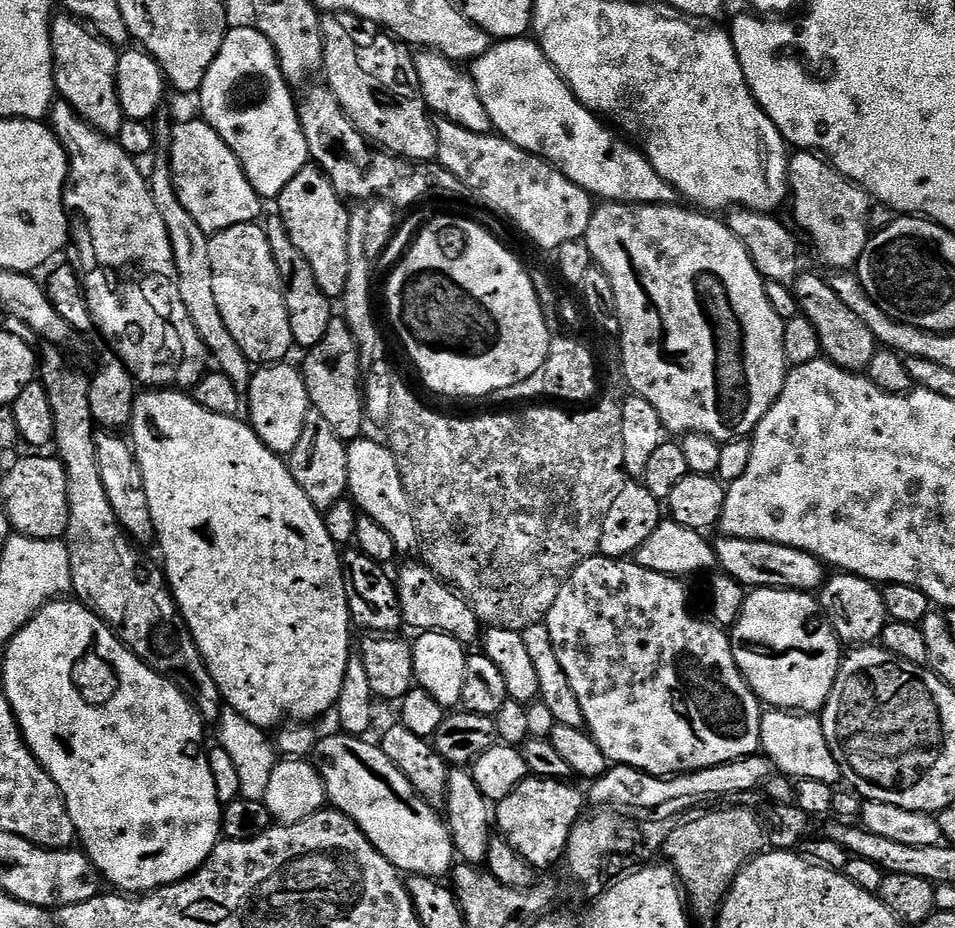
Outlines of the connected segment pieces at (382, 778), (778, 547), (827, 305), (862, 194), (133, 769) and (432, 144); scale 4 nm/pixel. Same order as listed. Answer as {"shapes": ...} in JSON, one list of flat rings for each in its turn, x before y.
{"shapes":[[[347,734,327,736,318,745,318,767,320,776,328,791,331,807,335,811,346,814,366,834,366,838,382,853,401,874,419,874,425,878,444,878,453,871,457,859,456,847,452,845,452,836,448,832,447,823,437,809,430,807,423,798,410,786,406,774,386,758,384,751,375,743,367,744,364,738]],[[730,536,715,541,716,562,719,571,743,584,745,589,791,588,794,592,811,593,825,583,825,565,818,558,785,544,765,540,747,540]],[[807,272,796,277,794,291,802,315,807,320,812,320,814,330,818,330,821,353,839,368,863,373,878,351,874,334,870,334,870,326,866,326,866,322,862,322,862,318,858,318,858,314,854,314,854,310,850,310,850,306,846,306,846,302,842,302,838,294,834,294,823,275,820,277]],[[800,150,788,161,790,208,800,223,799,231,812,239,816,252,832,270,855,269,870,235,868,204,870,197,859,184,848,180,823,155]],[[57,598,51,604,44,605,36,617,22,629,16,637,3,649,4,652,4,680,2,680,2,687,6,690,8,701,12,707,12,712,16,716,17,722,20,724,20,732,24,736,24,743,28,745,30,751,36,755,36,760,46,769,50,774,50,778,54,778,54,782,58,786,58,790,64,795,64,800,68,803,68,813,76,827,76,839,79,847,92,860,92,864,100,871,101,877,105,881,108,880,113,884,113,889,119,890,124,894,147,894,156,891,157,888,166,888,169,884,176,884,180,880,187,880,193,872,197,872,199,868,204,867,208,862,208,857,212,855,216,845,222,839,222,805,218,798,218,790,214,790,214,774,210,774,210,762,208,761,208,752,204,748,204,728,206,728,206,721,200,717,200,712,190,703,182,694,182,690,178,690,178,686,174,686,168,680,167,675,156,672,150,666,146,666,140,661,134,653,127,648,121,640,116,637,115,632,108,627,107,624,97,618,85,604,81,604,72,598]],[[333,12,320,21,324,35,324,71,327,87,338,98,340,107,355,123,357,130,383,151,413,162,436,160,438,138,430,109,424,103,416,73,416,61,409,45,399,41,379,24,349,12]]]}

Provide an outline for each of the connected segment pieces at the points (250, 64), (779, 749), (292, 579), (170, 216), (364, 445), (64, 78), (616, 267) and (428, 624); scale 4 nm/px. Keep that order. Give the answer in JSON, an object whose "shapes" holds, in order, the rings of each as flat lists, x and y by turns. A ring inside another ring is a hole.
{"shapes":[[[236,26,229,27,226,38,222,42,222,50,218,50,218,58,214,58,214,62,210,66,210,70,206,70,206,78,202,82,198,99,200,99,200,108,202,119,205,124,209,124,212,129,226,142,226,146,230,146,230,150,238,158,238,162,242,166,242,170,246,174,246,178,250,182,250,186,254,186,254,190,265,201,275,201,282,194,282,190,286,190,286,186,290,186,290,178,294,178,294,174,298,174,309,163,310,157,308,155,308,147,306,146,306,134,300,125,300,114,298,111,298,100,294,95,292,97,293,89,288,83,288,79,282,74,280,69,280,59,276,56,274,46,270,46,270,42,265,38,255,26,248,26,248,28,236,28]],[[795,710,765,711,760,717,760,746,773,769,793,781,813,780,833,786,841,783,840,767,834,762,819,715,801,714]],[[184,390,141,391,134,402,131,432,130,443,142,470,144,493,156,531,154,540,157,545,160,543,160,552,164,555,163,575,176,600,178,615,184,627,190,630,218,686,223,703,231,711,242,714,242,718,254,722,254,726,265,730,279,729,285,722,312,722,315,716,323,712,331,713,335,709,336,699,342,694,348,658,354,652,354,625,344,585,342,552,330,538,330,530,326,530,321,512,313,506,310,498,306,498,306,494,302,494,302,486,294,482,287,463,261,442,251,424,235,416,210,414,210,410,198,406,198,402]],[[167,159,160,160,150,172,150,187,154,206,162,214,162,222,166,222,166,230,170,238,170,246,174,254,174,266,176,267,176,281,178,290,186,302,186,310,194,322,194,326,204,337,206,352,209,357,216,359,215,367,221,372,225,372,234,382,234,386,241,394,247,393,248,381,250,379,250,365,242,350,238,350,238,342,234,342,234,337,230,335,230,330,226,330,226,322,222,322,222,313,218,311,218,302,214,299,214,278,210,270,210,250,208,242,209,233,204,232,190,218,190,210,182,206,182,202,176,193,176,187,172,185,172,169]],[[361,438,348,444,348,496,351,503,355,504,363,515,378,522,378,526,382,526,382,530,386,530,386,534,390,534,390,538,394,538,397,553,415,553,420,546,420,529,416,527,416,514,412,507,412,500,406,494,406,486,402,482,398,462,387,443,380,441,379,444,376,440,368,439]],[[60,15,52,21,52,69,59,99,68,103,95,132,119,137,126,117,118,98,117,49,75,16]],[[604,202,593,211,588,227,586,243,588,253,592,255,595,267,608,277,614,290,616,312,620,315,620,356,624,359,624,376,628,379,631,391,635,395,646,398,654,410,658,410,658,418,662,418,665,429,669,433,693,434,696,432,708,436,711,440,720,441,721,445,732,440,743,440,751,437,758,422,774,406,774,402,784,389,784,377,790,368,784,359,784,326,785,321,774,314,774,306,770,306,770,298,766,298,765,279,754,266,748,256,746,246,731,230,723,219,700,210,680,208,676,204,618,204]],[[417,562,400,572,400,577,395,577,396,593,400,599,402,618,407,627,416,628,417,633,444,632,452,636,458,643,471,646,479,641,482,636,482,621,474,614,468,601,445,584,435,572,430,571,423,563]]]}

